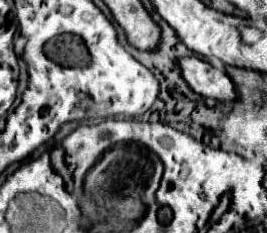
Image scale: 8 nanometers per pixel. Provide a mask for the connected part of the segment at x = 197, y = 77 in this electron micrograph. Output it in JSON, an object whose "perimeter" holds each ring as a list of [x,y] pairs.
{"perimeter":[[[181,57],[177,67],[187,81],[187,85],[201,97],[213,97],[217,101],[233,101],[235,87],[225,71],[211,67],[197,57]]]}

